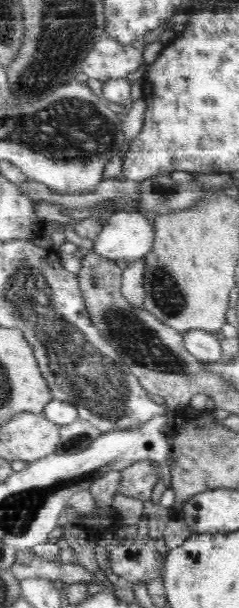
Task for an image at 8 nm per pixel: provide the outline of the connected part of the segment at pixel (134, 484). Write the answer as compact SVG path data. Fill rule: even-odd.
M141 459L132 466L124 468L120 473L122 482L119 483L118 492L142 502L150 500L154 486L161 478L158 467L154 464L153 459Z

